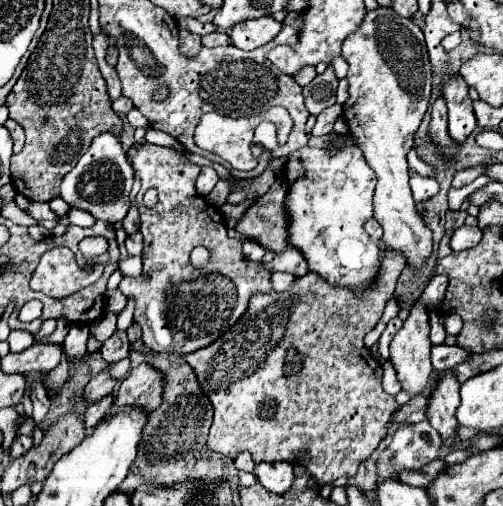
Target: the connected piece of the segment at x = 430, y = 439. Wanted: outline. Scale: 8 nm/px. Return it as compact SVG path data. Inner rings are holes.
M423 419L421 423L415 423L415 425L401 425L393 433L389 447L383 453L379 453L379 457L377 457L377 483L385 481L385 479L397 479L397 473L403 469L419 471L421 467L425 467L427 463L431 463L439 457L439 449L441 449L441 437L427 419Z

